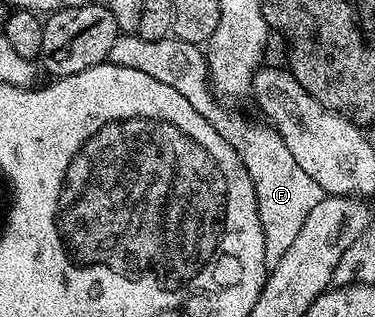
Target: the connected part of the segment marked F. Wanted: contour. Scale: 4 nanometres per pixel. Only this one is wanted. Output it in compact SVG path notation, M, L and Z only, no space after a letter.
M121 33L118 40L114 40L114 48L110 48L108 61L113 66L135 68L137 72L146 72L146 76L154 76L154 80L162 80L162 84L170 84L170 88L180 93L190 108L194 108L194 112L198 112L198 116L202 116L202 120L206 120L206 124L210 124L210 128L214 128L214 132L218 132L218 136L222 136L222 140L226 140L226 144L238 152L254 184L266 260L269 264L282 260L282 252L286 252L294 236L298 236L298 228L302 228L310 208L314 208L314 204L318 204L318 200L326 195L318 184L314 184L314 180L310 180L310 176L306 176L306 172L302 172L302 168L298 168L279 132L273 130L271 125L259 126L256 122L247 122L242 115L227 110L224 107L227 105L212 89L205 51L186 40L169 36L147 42L137 33Z

